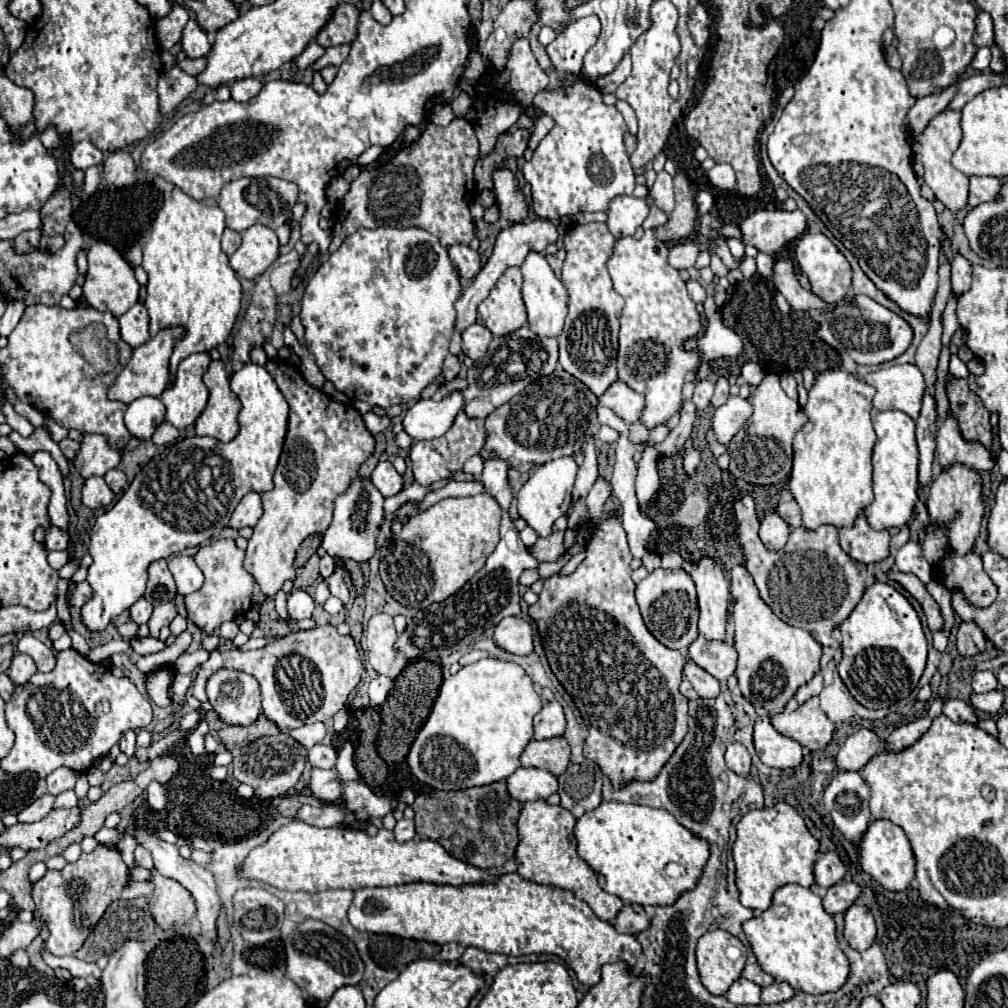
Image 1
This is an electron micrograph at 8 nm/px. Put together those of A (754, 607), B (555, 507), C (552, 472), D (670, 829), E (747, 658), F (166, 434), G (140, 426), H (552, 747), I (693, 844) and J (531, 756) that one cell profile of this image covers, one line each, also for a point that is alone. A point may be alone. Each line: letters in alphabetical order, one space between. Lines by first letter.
A E
B C
D I
F
G
H J

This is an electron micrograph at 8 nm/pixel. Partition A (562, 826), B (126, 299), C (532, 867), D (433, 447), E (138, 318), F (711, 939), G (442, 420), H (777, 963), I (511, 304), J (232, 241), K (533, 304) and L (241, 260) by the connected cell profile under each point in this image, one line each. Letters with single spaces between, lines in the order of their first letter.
A C
B
D
E
F
G
H
I
J
K
L

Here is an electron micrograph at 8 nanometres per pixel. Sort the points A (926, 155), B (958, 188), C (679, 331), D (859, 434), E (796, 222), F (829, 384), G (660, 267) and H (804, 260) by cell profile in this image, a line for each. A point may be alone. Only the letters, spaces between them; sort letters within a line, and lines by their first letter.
A B
C G
D F
E
H

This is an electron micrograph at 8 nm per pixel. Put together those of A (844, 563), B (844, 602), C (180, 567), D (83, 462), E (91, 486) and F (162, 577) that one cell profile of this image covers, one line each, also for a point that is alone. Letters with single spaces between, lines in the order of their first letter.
A B
C
D
E
F

